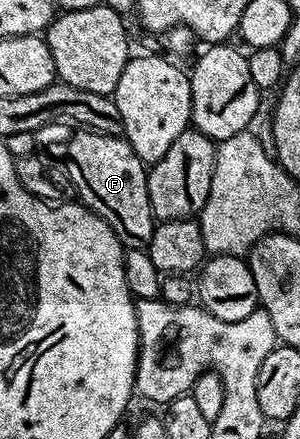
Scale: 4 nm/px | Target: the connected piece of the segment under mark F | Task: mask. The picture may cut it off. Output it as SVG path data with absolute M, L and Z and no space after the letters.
M49 123L35 134L35 147L51 161L65 167L75 188L75 197L109 227L127 247L146 247L157 224L147 186L148 166L122 136L110 137L73 125Z

